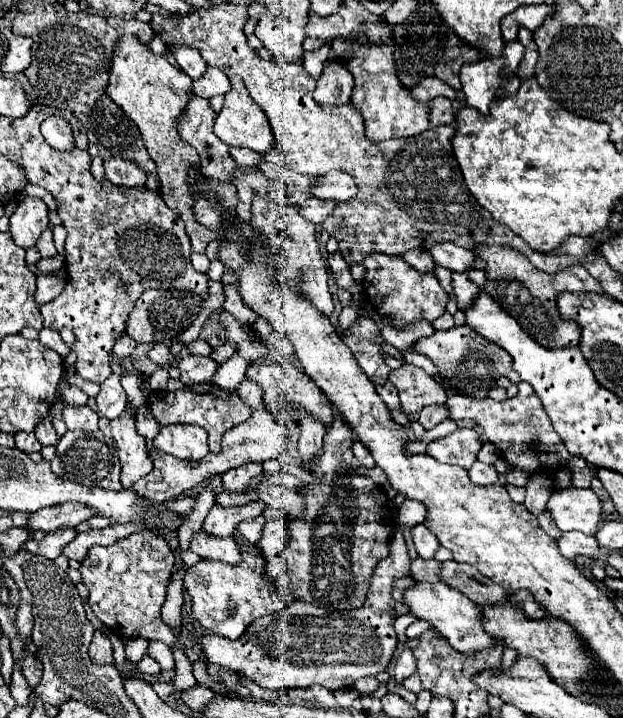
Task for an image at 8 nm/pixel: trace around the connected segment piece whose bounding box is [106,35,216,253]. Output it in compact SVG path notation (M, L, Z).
M124 35L114 49L112 55L112 67L110 67L110 79L106 93L112 97L112 101L136 123L140 129L142 141L146 145L148 155L156 163L156 173L160 179L160 195L164 197L166 205L178 213L178 217L186 225L186 233L192 243L194 253L204 253L206 245L216 237L214 231L208 231L196 223L194 213L190 209L190 185L188 185L188 169L196 165L198 153L194 147L190 147L186 141L180 139L176 131L176 119L186 107L186 99L192 91L192 79L170 65L166 57L154 55L148 45L144 45L134 35Z

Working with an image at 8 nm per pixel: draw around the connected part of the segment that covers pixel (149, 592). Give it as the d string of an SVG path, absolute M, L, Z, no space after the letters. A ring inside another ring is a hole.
M148 531L124 537L108 547L90 547L80 565L82 581L90 591L88 607L120 639L158 639L173 648L179 642L160 619L160 609L166 601L174 563L176 557L170 545Z

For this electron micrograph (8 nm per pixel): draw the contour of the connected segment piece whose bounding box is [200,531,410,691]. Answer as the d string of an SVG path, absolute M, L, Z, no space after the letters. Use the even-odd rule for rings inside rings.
M400 531L394 533L394 539L390 543L390 555L382 559L370 579L370 589L366 595L366 601L360 609L350 611L328 611L308 601L292 601L286 609L256 619L240 639L224 639L218 635L204 635L200 639L202 653L204 649L228 649L224 653L224 667L244 675L252 683L264 687L264 689L282 689L282 687L310 687L310 685L322 685L330 691L350 687L354 681L366 675L376 675L384 671L394 655L396 649L396 633L394 633L394 599L390 595L392 583L400 577L406 577L410 573L410 557L406 551L406 543Z

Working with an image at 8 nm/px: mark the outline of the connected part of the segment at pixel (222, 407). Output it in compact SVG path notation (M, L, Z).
M212 383L182 387L176 393L166 393L166 391L150 393L148 403L150 403L152 415L158 419L160 425L196 423L196 425L204 427L208 431L208 445L210 445L212 453L220 451L220 439L230 427L240 425L250 417L250 409L244 405L244 401L238 395L234 395L230 391L224 391L224 389L220 389L218 385L212 385Z

